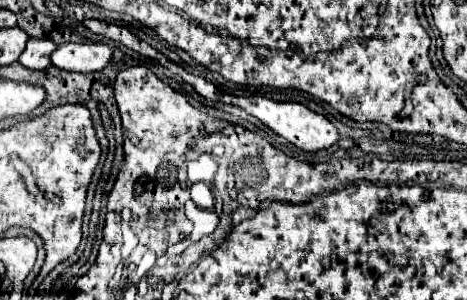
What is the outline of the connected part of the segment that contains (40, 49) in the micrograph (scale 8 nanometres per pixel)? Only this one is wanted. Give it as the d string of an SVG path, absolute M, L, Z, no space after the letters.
M30 38L26 42L26 48L22 52L22 56L18 58L18 62L30 70L44 70L50 66L50 54L54 52L56 44L52 40L38 40L38 38Z

